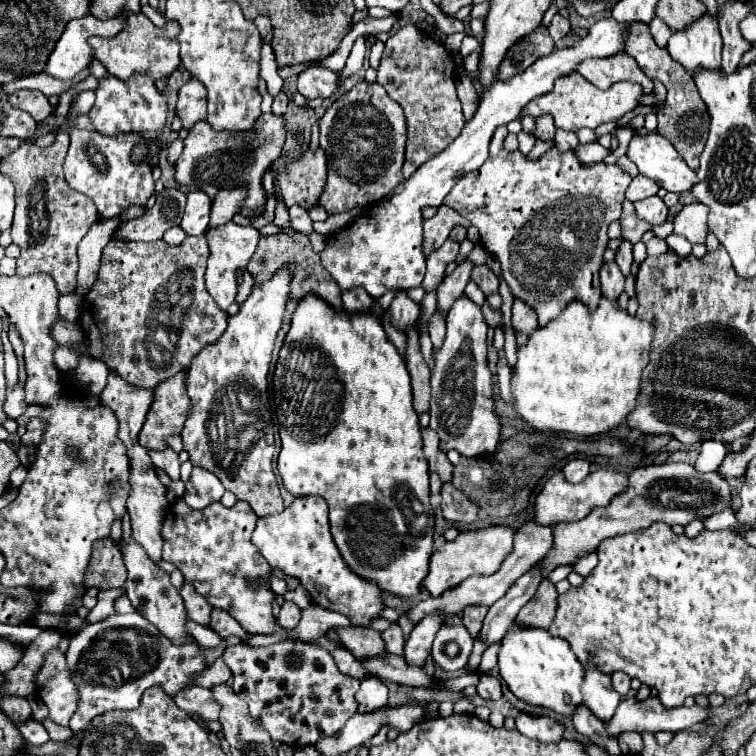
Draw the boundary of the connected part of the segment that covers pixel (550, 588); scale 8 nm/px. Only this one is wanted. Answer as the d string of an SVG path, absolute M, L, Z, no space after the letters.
M542 580L542 586L538 586L534 598L518 612L516 622L524 628L548 630L556 614L556 598L558 598L556 586L548 580Z

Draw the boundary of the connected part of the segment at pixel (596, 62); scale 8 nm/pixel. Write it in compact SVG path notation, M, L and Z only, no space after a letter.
M618 54L614 58L590 58L578 66L578 72L588 80L596 80L596 86L606 90L618 80L634 80L642 86L642 94L650 94L654 90L654 84L650 78L642 76L642 70L638 70L638 64L628 54Z

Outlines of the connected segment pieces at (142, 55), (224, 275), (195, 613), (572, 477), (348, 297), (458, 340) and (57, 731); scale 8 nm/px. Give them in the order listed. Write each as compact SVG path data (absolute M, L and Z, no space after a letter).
M130 12L128 26L118 36L110 40L94 36L90 38L90 44L96 50L94 52L96 60L100 60L112 76L120 80L128 80L132 74L146 74L152 80L160 80L160 78L168 78L180 66L178 42L174 42L176 32L178 26L174 26L174 22L166 22L162 28L156 28L142 12L138 14Z
M228 222L228 226L224 226L222 230L214 230L214 234L206 234L206 238L210 244L210 258L208 258L208 268L204 274L206 290L214 298L216 304L222 310L226 310L230 304L234 303L236 292L238 292L238 272L246 270L246 264L256 250L260 234L256 228L244 228L234 222Z
M184 582L182 590L180 590L180 596L184 600L184 606L186 606L186 614L190 620L206 626L208 618L210 618L210 610L212 606L206 602L206 598L202 598L200 594L194 592L194 586L190 586L190 582Z
M574 458L562 468L562 474L570 484L578 484L590 474L590 462L582 460L582 458Z
M358 288L346 290L342 294L342 300L344 300L344 310L346 312L366 312L374 302L368 294L362 294L362 290L358 290Z
M466 296L458 298L446 316L444 344L434 350L434 368L430 376L430 424L440 438L440 450L456 450L462 456L492 456L500 444L500 416L496 414L494 376L486 358L486 322L480 306Z
M46 718L42 721L43 726L49 733L50 739L55 742L66 741L73 736L73 732L70 727L62 727L50 718Z

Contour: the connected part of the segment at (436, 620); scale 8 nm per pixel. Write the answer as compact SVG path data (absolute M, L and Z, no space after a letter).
M438 612L428 614L414 626L406 642L406 654L404 654L406 662L410 662L412 666L424 666L426 658L430 656L434 636L440 630L440 626L442 626L442 614Z

